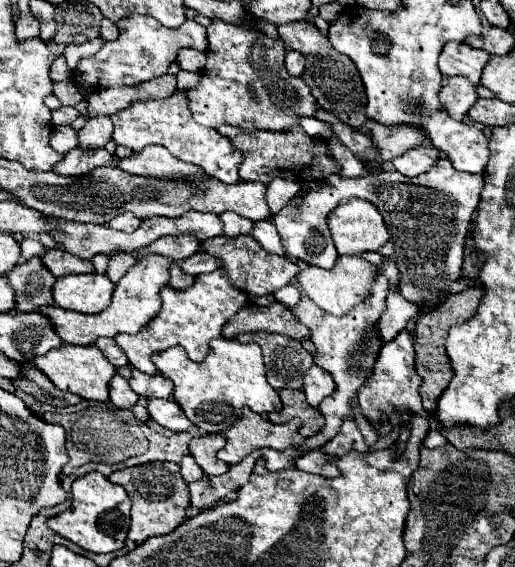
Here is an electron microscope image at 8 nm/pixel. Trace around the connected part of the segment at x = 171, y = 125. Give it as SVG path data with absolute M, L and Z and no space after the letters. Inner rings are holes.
M178 91L172 97L162 101L134 103L132 107L112 115L112 121L114 121L112 137L118 145L128 145L134 151L144 149L146 145L162 145L174 157L202 167L210 177L216 177L222 183L240 181L238 177L240 151L236 151L232 143L228 143L228 139L218 135L214 129L198 125L192 119L192 113L188 111L188 97L184 95L184 91Z

